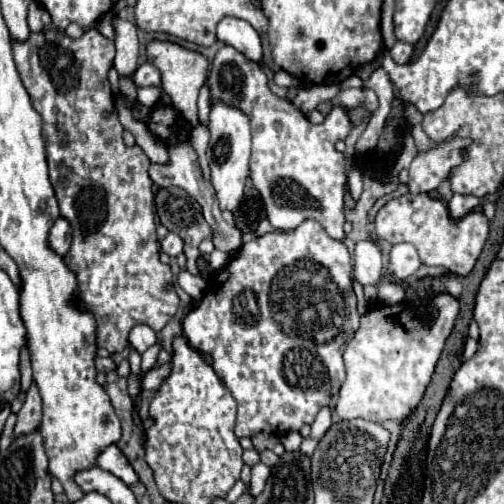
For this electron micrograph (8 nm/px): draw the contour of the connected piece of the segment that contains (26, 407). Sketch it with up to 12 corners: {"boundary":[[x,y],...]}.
{"boundary":[[32,383],[18,413],[14,437],[36,431],[42,399]]}

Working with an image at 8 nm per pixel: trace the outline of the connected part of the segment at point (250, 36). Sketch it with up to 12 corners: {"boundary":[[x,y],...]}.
{"boundary":[[226,17],[218,41],[262,63],[258,31],[248,21]]}

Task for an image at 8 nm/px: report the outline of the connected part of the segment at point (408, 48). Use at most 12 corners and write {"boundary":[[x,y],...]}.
{"boundary":[[394,43],[388,55],[404,65],[412,57],[412,45]]}

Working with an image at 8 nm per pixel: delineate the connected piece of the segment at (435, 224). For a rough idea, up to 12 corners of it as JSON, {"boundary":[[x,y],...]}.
{"boundary":[[406,193],[376,235],[412,243],[424,265],[468,275],[489,235],[482,211]]}

